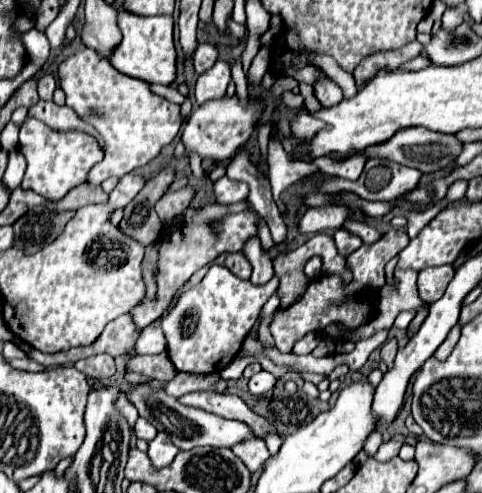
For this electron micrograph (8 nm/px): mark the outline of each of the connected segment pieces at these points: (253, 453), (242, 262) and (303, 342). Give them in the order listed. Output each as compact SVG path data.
M245 439L237 445L231 447L233 453L249 467L249 471L257 471L265 465L265 461L269 459L269 451L263 439Z
M237 253L225 255L225 267L233 275L237 275L239 279L249 279L251 277L251 265L249 265L249 261L247 261L247 257L243 253L241 255L237 255Z
M310 332L305 337L297 341L292 349L292 353L296 355L310 354L318 345L319 337L316 333Z

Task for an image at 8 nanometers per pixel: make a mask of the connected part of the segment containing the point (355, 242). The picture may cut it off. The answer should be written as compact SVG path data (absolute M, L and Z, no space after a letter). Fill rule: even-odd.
M337 229L337 231L333 233L333 239L335 239L337 251L339 251L343 257L351 255L353 251L357 251L357 249L361 247L361 239L359 239L357 235L351 235L347 229Z

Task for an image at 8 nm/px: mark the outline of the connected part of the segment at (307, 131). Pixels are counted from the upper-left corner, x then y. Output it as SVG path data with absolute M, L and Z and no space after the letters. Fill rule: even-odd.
M301 109L291 119L291 127L293 127L295 135L301 135L301 139L311 139L321 129L321 121L313 119L311 113L307 113L307 109Z

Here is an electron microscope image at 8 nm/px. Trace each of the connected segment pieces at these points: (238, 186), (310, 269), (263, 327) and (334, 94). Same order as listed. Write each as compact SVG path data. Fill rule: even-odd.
M221 177L213 185L213 193L215 193L217 203L221 203L221 205L241 203L241 201L247 201L247 197L249 197L249 185L241 183L241 181L231 181L229 177Z
M311 257L311 259L305 263L303 271L305 271L305 275L307 275L309 279L319 277L319 273L321 273L321 259L319 259L319 257Z
M273 315L265 317L265 319L261 321L261 325L259 325L259 341L261 341L263 347L273 347L273 345L275 345L275 341L273 341L273 337L271 337L271 331L269 331L271 321L273 321Z
M321 75L313 83L313 91L315 91L315 97L321 103L321 107L329 107L329 105L333 107L333 105L337 105L343 99L343 91L325 75Z

